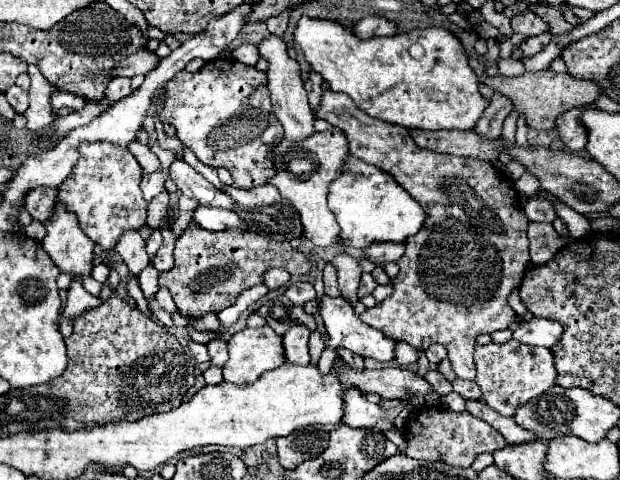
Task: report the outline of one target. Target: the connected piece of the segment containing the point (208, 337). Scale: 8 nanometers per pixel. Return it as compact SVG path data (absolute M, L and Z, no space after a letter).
M187 326L187 328L189 328L191 338L193 338L195 342L201 342L201 344L207 344L207 342L211 342L215 336L221 334L221 330L213 330L213 332L197 332L197 330L193 330L191 326Z

